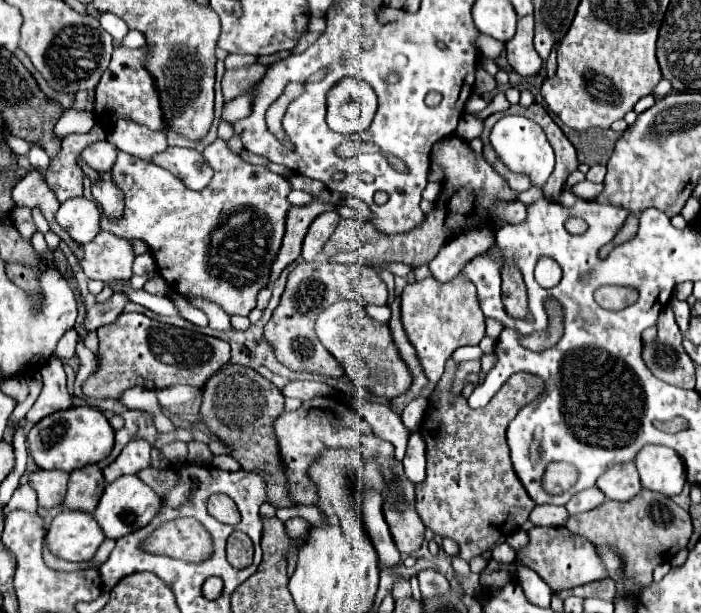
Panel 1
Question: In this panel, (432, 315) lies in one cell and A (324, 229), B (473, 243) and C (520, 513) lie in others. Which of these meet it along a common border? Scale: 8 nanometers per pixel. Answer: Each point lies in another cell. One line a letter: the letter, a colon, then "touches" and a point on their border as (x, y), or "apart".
A: apart
B: touches (445, 281)
C: touches (443, 371)

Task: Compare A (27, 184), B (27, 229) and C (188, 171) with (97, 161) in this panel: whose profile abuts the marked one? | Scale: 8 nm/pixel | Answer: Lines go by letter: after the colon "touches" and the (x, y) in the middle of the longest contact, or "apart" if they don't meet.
A: apart
B: apart
C: apart

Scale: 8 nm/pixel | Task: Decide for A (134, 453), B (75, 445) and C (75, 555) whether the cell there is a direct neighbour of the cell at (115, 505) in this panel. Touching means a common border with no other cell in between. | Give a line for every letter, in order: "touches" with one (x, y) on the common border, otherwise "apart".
A: touches (122, 475)
B: apart
C: touches (99, 525)

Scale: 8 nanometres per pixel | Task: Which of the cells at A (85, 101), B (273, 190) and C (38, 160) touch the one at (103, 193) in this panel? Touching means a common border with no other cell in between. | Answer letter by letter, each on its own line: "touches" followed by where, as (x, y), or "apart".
A: apart
B: touches (123, 200)
C: apart

